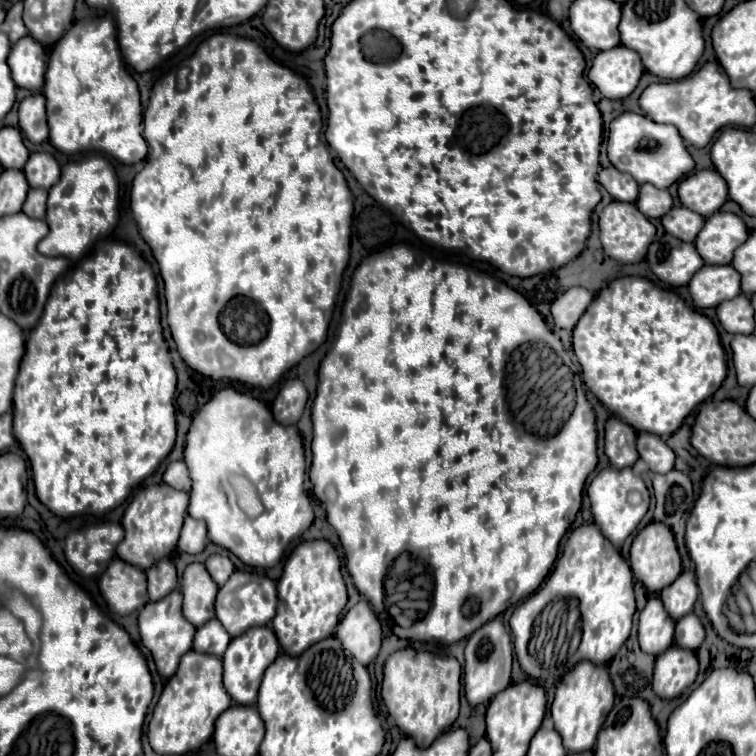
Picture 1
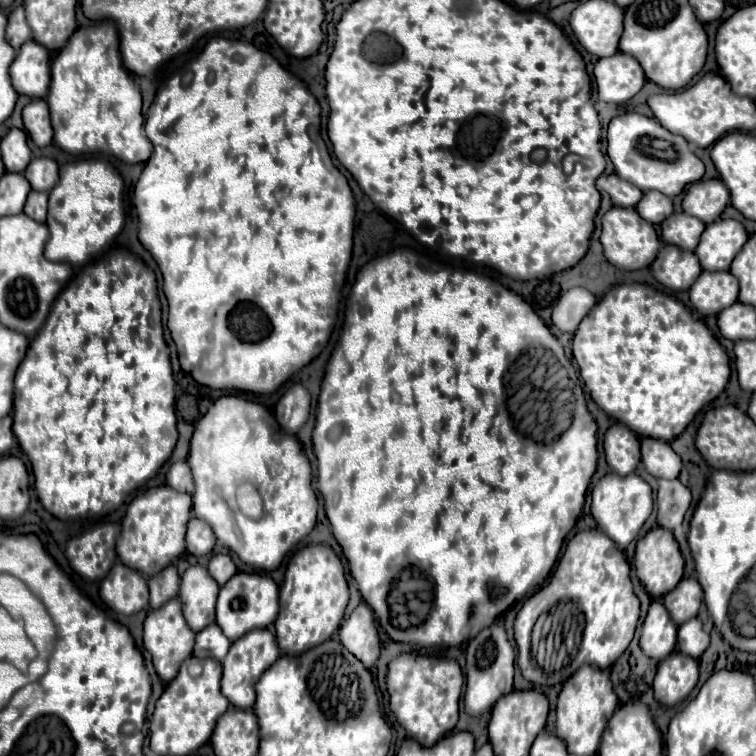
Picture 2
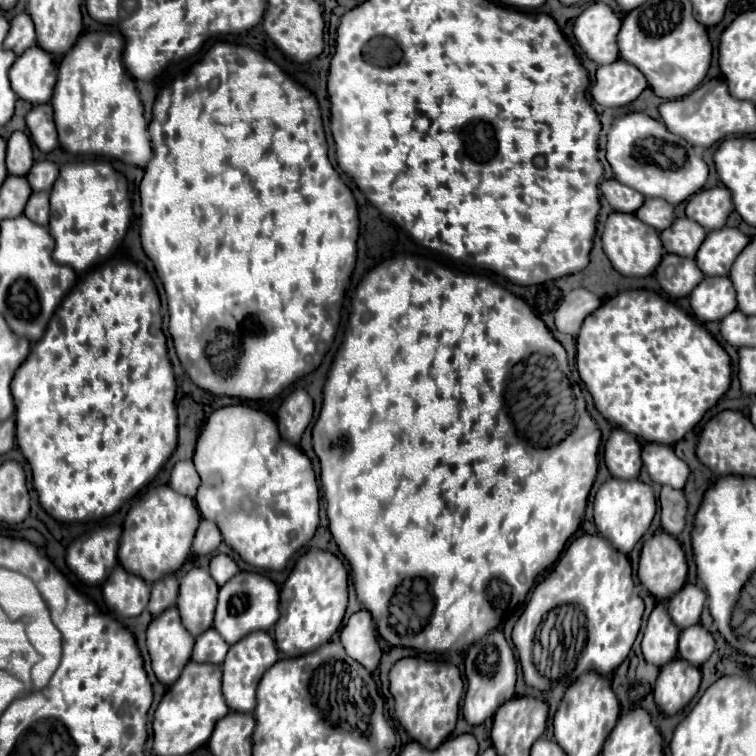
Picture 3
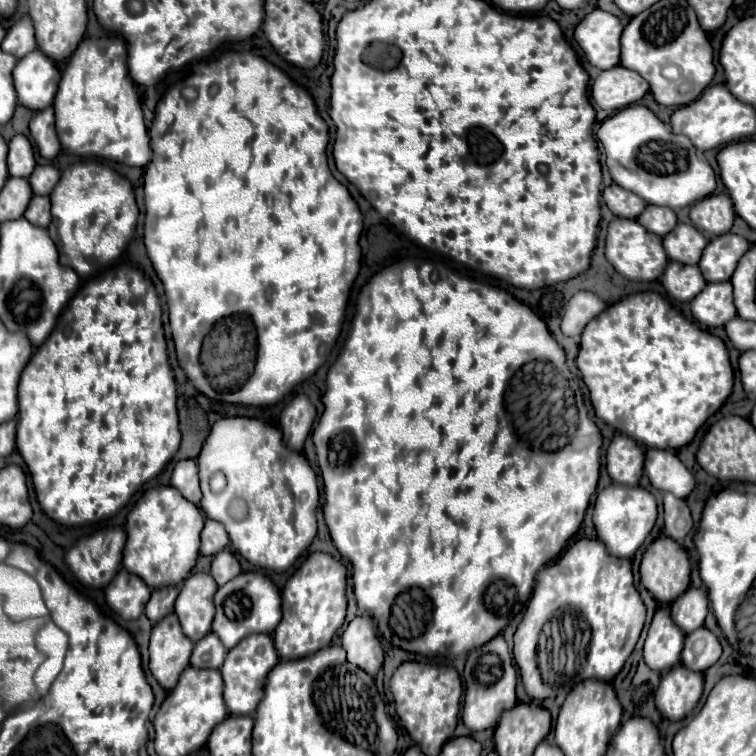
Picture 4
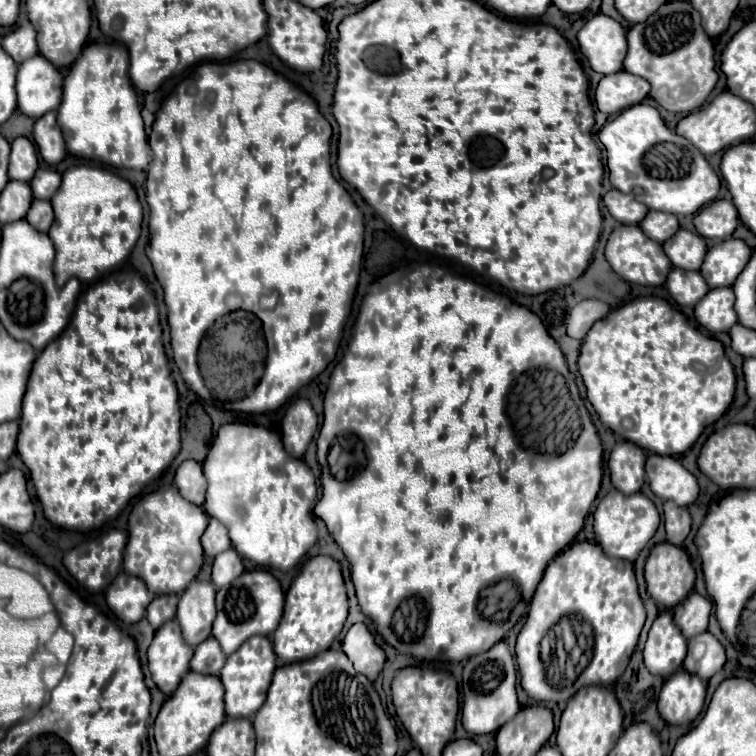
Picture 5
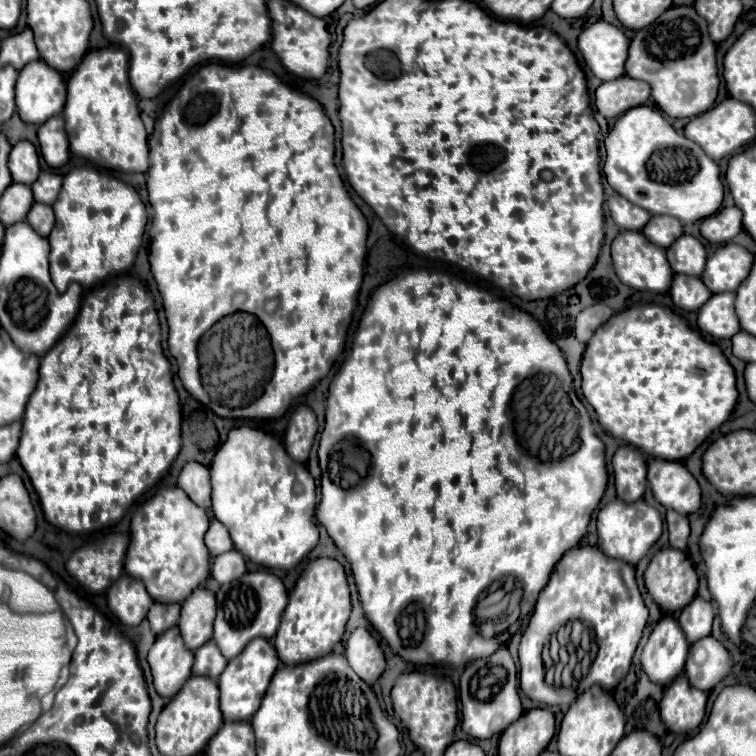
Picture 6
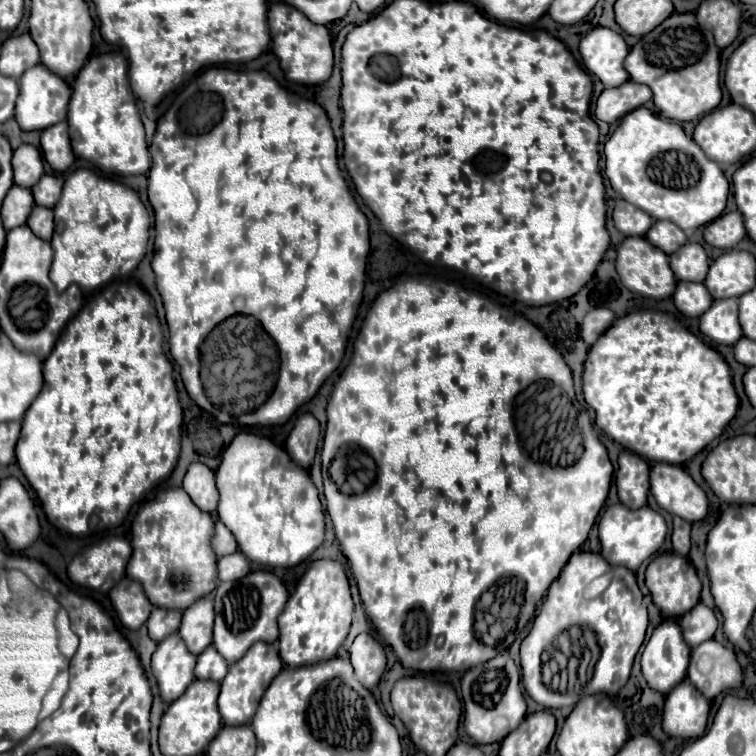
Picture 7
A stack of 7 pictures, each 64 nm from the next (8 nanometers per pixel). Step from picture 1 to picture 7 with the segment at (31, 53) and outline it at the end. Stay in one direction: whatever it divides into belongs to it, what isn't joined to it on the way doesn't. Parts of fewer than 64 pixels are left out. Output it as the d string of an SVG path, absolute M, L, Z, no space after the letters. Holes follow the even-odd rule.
M38 64L36 68L28 68L28 72L24 72L24 76L20 78L20 96L16 102L18 126L24 132L30 132L30 130L42 132L44 128L50 128L52 124L66 120L70 96L72 96L70 84L66 80L62 80L60 76L48 72L48 68L44 68L42 64Z

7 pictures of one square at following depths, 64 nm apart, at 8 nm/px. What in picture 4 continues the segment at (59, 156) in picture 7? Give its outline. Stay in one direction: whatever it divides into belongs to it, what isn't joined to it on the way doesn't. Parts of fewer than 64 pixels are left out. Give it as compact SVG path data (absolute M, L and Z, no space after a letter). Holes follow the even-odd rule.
M46 108L44 112L34 114L32 122L30 122L30 134L38 146L40 156L44 156L46 160L54 160L60 152L60 142L56 136L56 128L54 128L54 110Z

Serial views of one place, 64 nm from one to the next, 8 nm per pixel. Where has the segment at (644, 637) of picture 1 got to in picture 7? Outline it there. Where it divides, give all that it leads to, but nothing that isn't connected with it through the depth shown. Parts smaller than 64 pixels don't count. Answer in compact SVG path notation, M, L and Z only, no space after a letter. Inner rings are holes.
M664 620L642 652L642 674L648 686L666 696L688 676L690 646L684 644L680 624Z

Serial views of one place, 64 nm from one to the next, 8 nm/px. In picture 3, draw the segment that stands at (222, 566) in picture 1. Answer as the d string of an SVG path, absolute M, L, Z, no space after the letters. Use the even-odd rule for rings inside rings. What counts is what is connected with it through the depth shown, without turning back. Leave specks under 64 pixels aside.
M216 554L210 560L210 574L218 586L224 586L238 572L238 564L228 554Z

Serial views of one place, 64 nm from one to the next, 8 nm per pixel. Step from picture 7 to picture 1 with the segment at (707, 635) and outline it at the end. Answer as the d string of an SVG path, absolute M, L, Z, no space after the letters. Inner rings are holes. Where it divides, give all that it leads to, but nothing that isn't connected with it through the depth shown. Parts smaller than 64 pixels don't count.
M682 572L672 586L660 592L660 600L664 602L664 608L674 620L690 614L698 600L696 576L692 572Z

